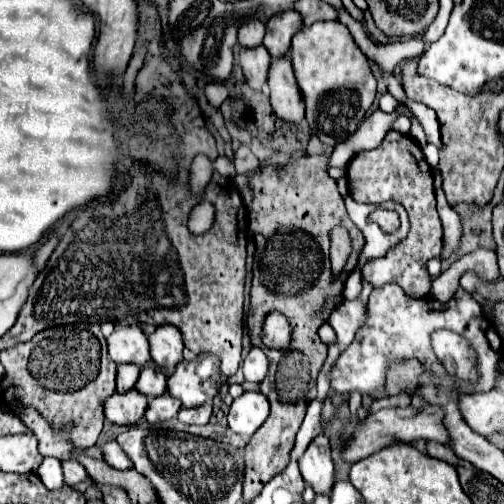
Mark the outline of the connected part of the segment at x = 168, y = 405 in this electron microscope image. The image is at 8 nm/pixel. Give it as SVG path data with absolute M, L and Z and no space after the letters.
M162 394L162 396L156 396L150 400L148 404L148 410L146 410L146 420L150 424L154 422L162 422L162 420L168 420L168 418L174 418L180 410L180 400L174 400L170 394Z

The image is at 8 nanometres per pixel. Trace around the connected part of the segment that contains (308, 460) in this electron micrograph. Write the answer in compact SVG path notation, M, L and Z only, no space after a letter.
M324 434L316 436L298 460L304 480L314 488L314 492L328 494L334 484L334 462L330 456L330 442Z

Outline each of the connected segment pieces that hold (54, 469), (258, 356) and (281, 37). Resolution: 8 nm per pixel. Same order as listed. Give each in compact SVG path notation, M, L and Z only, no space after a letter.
M44 458L42 466L38 468L38 476L40 476L42 484L50 490L58 490L66 484L64 474L62 474L62 462L54 460L54 458Z
M252 346L250 354L246 356L244 360L244 378L248 382L262 382L266 378L266 372L268 372L268 358L266 354L262 352L262 348L258 346Z
M286 10L266 22L266 36L262 44L272 58L280 58L282 54L288 54L290 40L298 30L302 30L300 14L296 10Z

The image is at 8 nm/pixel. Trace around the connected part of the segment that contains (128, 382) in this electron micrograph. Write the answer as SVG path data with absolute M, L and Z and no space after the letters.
M120 364L118 366L118 376L116 376L116 392L124 394L124 392L132 390L136 380L138 380L138 374L140 374L138 366L134 366L134 364Z

